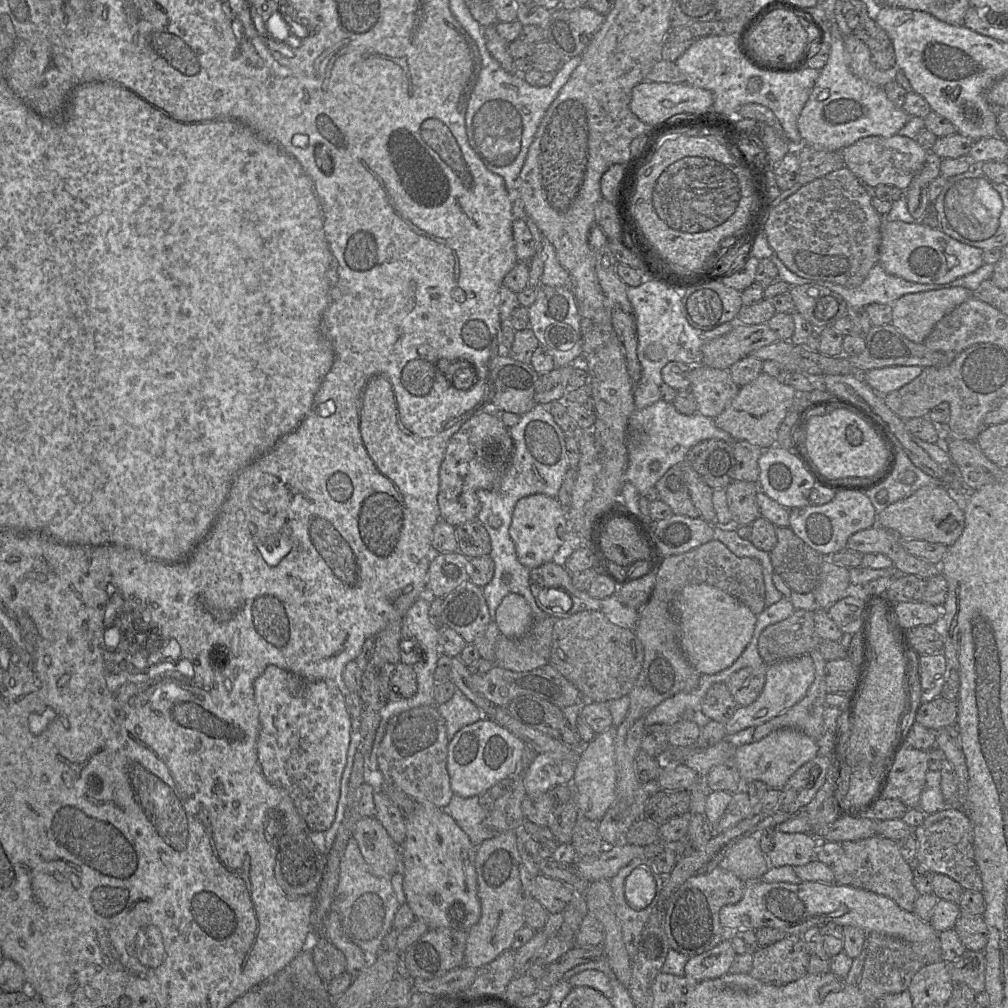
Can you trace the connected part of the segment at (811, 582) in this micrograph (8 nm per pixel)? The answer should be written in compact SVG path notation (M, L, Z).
M777 527L777 544L770 552L774 572L799 594L813 592L825 557L809 547L790 527Z

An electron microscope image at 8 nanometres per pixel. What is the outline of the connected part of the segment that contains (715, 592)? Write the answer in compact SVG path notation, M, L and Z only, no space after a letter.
M708 584L684 587L674 599L679 643L690 664L701 674L715 674L730 667L750 643L757 616L732 595Z

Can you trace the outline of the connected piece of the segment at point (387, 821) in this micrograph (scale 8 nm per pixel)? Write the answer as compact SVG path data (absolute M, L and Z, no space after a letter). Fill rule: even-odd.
M374 791L374 817L383 825L395 843L401 845L406 837L405 815L383 792Z

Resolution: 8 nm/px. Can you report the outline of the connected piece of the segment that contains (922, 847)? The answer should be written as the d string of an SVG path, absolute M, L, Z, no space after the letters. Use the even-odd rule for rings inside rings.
M960 807L945 809L926 815L923 823L914 829L917 840L916 863L932 873L941 873L958 882L965 890L982 892L983 883L974 855L973 825Z

